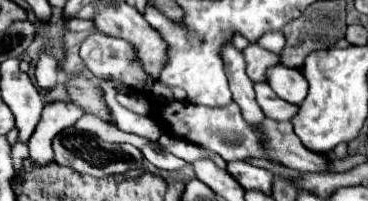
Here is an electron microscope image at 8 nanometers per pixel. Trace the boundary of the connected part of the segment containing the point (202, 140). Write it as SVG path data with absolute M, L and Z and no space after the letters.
M124 92L118 94L118 102L126 108L132 110L136 114L142 116L154 116L162 122L162 126L166 124L168 132L172 130L172 134L178 134L180 138L186 138L188 142L194 144L202 144L214 152L218 152L224 160L244 160L244 158L266 158L266 160L276 160L288 168L300 170L300 172L330 172L330 156L328 154L314 154L312 150L306 150L302 146L302 142L298 142L298 136L294 134L290 122L276 122L266 118L262 122L262 136L260 132L254 132L246 120L240 114L240 108L232 102L228 106L222 108L206 108L206 106L196 106L190 102L168 102L166 106L162 104L158 108L158 104L154 100L150 100L150 96L142 94L142 92Z

